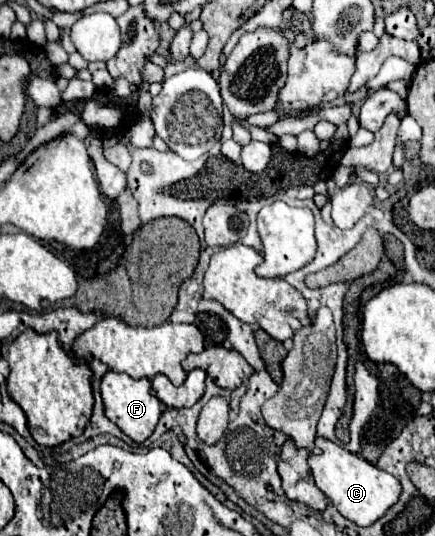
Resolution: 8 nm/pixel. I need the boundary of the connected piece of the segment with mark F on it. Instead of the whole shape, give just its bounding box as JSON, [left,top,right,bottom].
[101,370,163,444]

